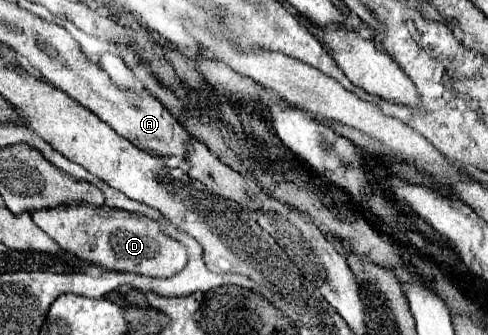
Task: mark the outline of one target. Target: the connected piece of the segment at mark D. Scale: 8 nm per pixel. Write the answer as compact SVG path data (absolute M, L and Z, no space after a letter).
M78 203L38 209L32 213L32 221L64 251L106 269L132 271L148 277L172 277L188 263L188 249L180 241L168 237L158 221L148 219L142 213Z

